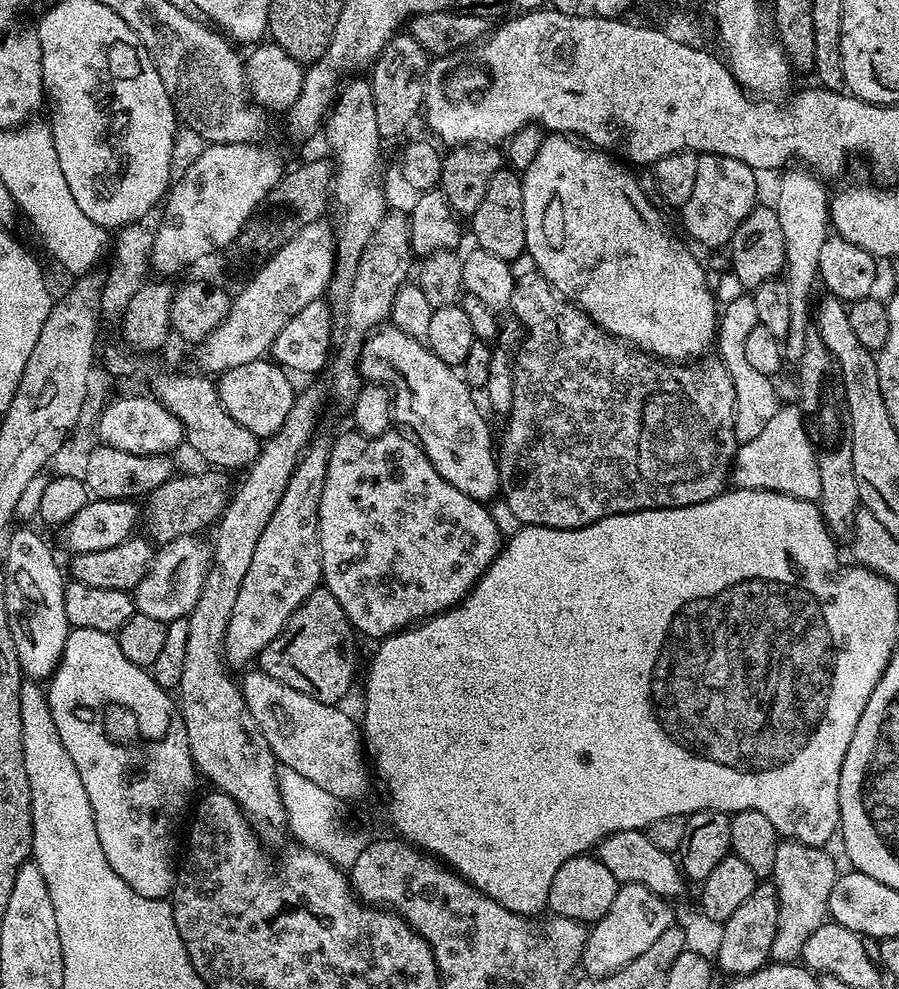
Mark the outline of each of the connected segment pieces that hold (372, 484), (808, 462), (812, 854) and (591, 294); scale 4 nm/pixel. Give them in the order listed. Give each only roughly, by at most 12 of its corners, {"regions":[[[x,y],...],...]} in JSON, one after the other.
{"regions":[[[403,431],[332,440],[322,584],[361,637],[453,608],[502,547]],[[781,403],[740,444],[738,488],[819,501],[818,448],[805,413]],[[781,839],[770,880],[771,959],[799,961],[828,919],[838,867],[823,847]],[[549,135],[527,259],[601,330],[703,357],[718,300],[609,153]]]}

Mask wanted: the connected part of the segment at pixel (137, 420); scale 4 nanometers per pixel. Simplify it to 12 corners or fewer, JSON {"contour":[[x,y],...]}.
{"contour":[[151,395],[112,400],[103,443],[130,454],[175,453],[176,415]]}

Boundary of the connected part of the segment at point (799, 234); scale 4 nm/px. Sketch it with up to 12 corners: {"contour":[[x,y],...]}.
{"contour":[[804,166],[779,176],[792,296],[812,298],[830,235],[830,192]]}

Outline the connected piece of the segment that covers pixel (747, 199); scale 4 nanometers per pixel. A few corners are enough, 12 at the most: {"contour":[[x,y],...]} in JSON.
{"contour":[[701,155],[678,208],[687,239],[731,245],[757,207],[738,158]]}

